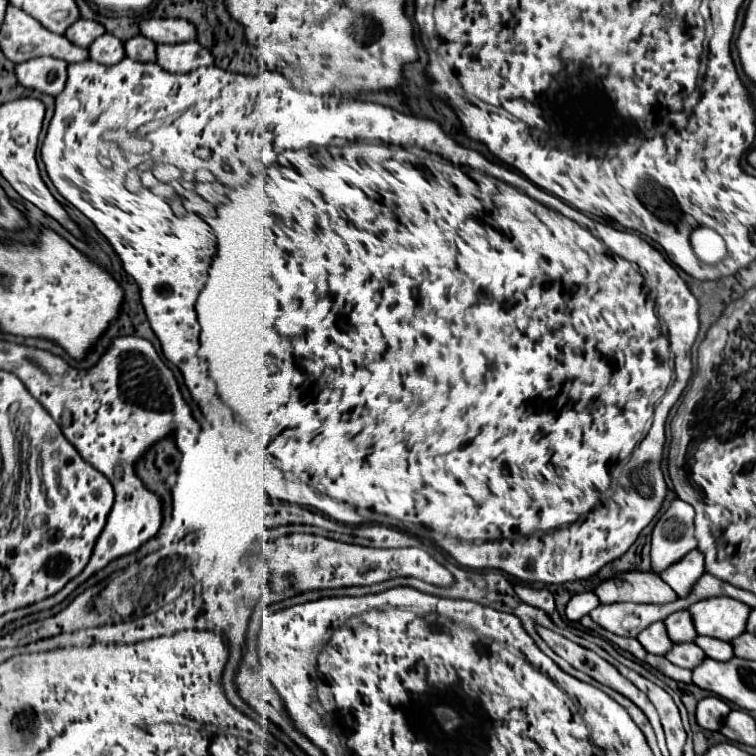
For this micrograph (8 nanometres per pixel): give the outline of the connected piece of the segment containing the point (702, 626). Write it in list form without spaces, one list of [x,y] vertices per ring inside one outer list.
[[[706,598],[688,606],[696,634],[718,640],[734,640],[746,630],[746,614],[750,606],[734,598]]]

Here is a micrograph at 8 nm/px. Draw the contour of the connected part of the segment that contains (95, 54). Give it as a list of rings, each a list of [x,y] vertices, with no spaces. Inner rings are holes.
[[[102,34],[88,46],[88,52],[90,60],[98,64],[118,64],[124,58],[124,44],[112,34]]]

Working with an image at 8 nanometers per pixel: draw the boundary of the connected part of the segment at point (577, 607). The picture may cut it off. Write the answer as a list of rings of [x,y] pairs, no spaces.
[[[580,592],[576,596],[570,598],[570,602],[566,604],[566,618],[568,620],[578,620],[582,616],[586,616],[590,610],[594,610],[598,606],[598,598],[594,592]]]

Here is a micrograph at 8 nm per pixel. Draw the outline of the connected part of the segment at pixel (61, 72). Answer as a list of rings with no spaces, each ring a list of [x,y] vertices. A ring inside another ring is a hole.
[[[30,58],[14,66],[18,84],[50,96],[58,96],[66,84],[66,66],[56,58]]]

